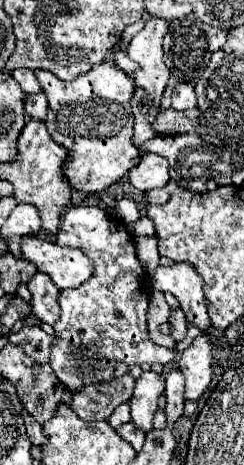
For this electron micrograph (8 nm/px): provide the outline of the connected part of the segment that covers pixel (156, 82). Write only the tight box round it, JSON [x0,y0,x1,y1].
[128,18,170,146]

